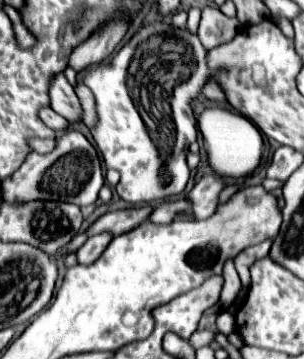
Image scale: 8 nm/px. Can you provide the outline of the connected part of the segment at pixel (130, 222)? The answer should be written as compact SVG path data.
M142 206L142 208L126 208L126 210L106 212L88 228L88 234L94 236L94 234L110 230L114 236L120 236L122 232L128 232L128 230L136 228L138 224L146 222L150 218L152 210L154 210L152 206Z

